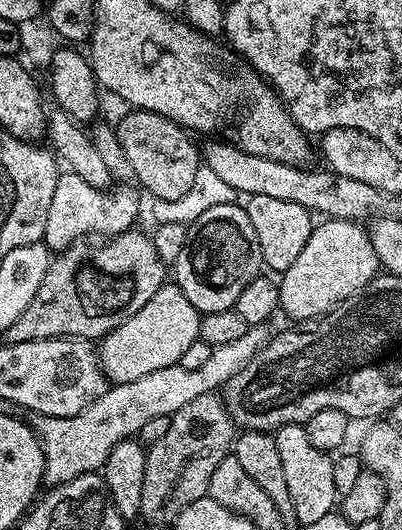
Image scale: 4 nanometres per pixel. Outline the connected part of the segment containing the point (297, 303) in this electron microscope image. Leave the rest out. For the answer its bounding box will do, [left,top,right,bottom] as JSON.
[277,218,381,322]

